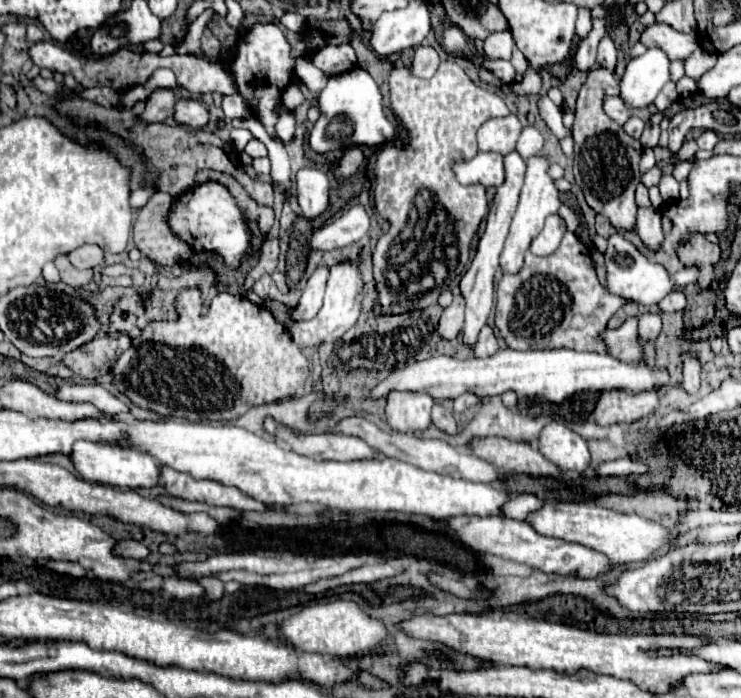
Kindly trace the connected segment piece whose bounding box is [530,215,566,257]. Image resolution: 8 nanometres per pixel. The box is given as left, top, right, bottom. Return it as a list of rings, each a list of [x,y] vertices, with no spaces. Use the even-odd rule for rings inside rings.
[[[550,215],[550,217],[546,219],[546,225],[544,225],[544,229],[540,231],[540,235],[532,241],[530,251],[532,251],[534,255],[540,255],[540,257],[552,255],[552,253],[558,249],[560,239],[562,239],[564,233],[566,233],[564,221],[562,221],[558,215]]]

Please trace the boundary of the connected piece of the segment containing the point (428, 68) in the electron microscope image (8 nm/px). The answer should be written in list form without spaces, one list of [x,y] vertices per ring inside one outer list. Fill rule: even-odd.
[[[416,47],[414,49],[414,61],[410,65],[410,73],[414,77],[430,79],[440,65],[440,57],[432,47]]]

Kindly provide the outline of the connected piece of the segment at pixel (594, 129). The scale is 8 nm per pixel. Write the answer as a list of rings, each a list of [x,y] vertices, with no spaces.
[[[592,69],[586,83],[580,89],[576,119],[574,119],[574,177],[584,191],[586,203],[600,215],[604,215],[618,231],[634,231],[636,227],[636,203],[634,191],[640,183],[638,161],[642,157],[640,141],[628,137],[616,121],[612,121],[604,109],[604,97],[618,95],[618,81],[608,69]]]

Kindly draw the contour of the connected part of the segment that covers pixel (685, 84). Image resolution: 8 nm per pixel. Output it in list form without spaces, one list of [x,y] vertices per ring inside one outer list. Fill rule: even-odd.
[[[682,77],[682,79],[676,83],[676,89],[678,89],[678,95],[680,95],[682,99],[686,99],[686,97],[690,97],[692,93],[696,93],[696,81],[690,79],[690,77]]]

